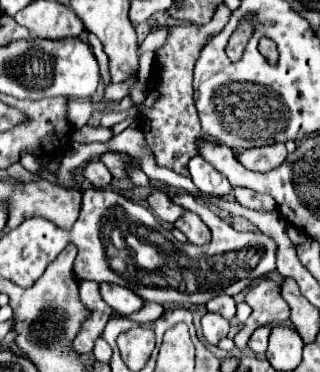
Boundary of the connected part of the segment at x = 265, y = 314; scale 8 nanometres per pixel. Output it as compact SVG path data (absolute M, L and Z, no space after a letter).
M262 280L256 286L252 286L246 292L246 304L252 308L250 318L244 322L244 328L236 334L234 342L240 346L240 350L246 348L246 342L250 334L264 324L282 324L290 318L290 308L286 300L282 300L280 284L274 280Z

